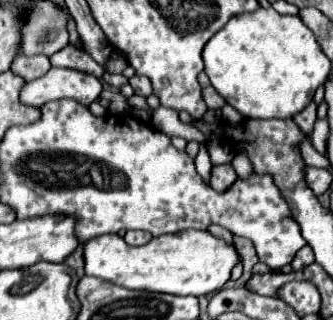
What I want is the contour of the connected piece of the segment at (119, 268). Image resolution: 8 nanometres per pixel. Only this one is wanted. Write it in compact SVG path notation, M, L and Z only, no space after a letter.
M181 230L151 238L143 246L129 246L119 234L103 234L83 244L85 274L131 290L165 292L177 296L201 296L217 292L231 276L239 254L233 246L213 238L207 230Z

